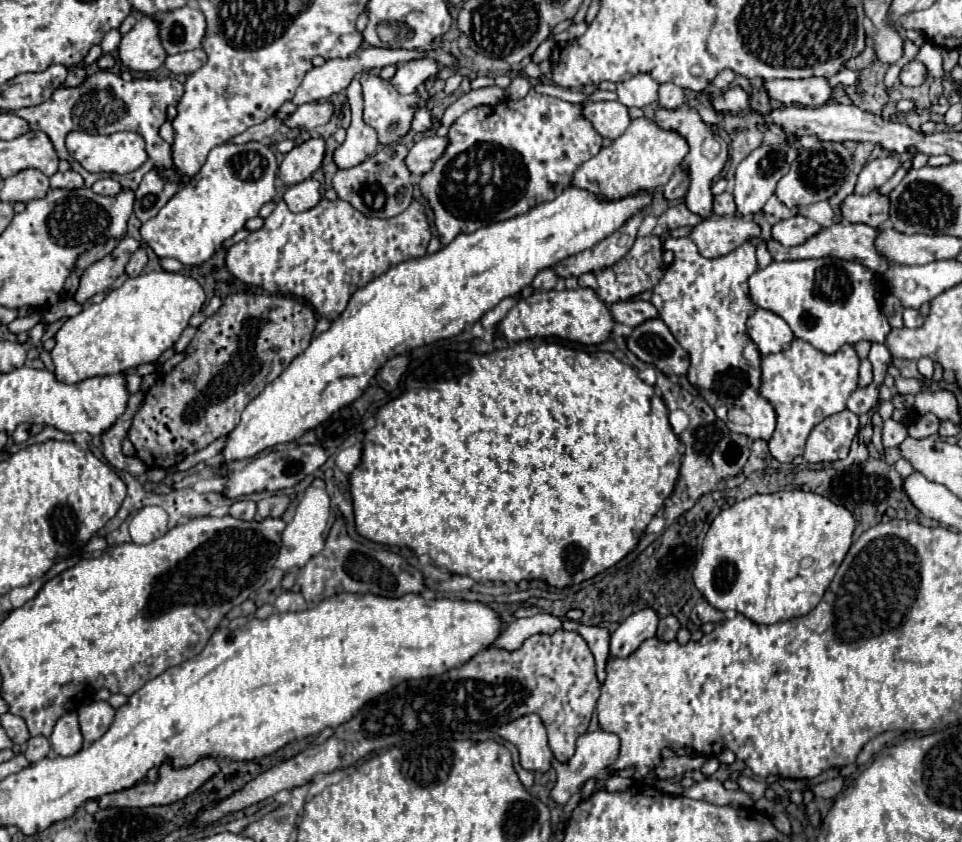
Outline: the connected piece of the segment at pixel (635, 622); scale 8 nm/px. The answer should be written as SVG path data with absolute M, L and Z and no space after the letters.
M643 609L643 611L633 613L611 635L609 655L615 659L629 657L633 651L637 651L637 647L643 641L655 637L657 623L659 623L659 617L653 609Z

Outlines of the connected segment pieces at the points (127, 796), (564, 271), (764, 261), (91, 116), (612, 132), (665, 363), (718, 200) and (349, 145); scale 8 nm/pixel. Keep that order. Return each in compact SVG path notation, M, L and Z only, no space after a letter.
M201 759L197 761L195 765L191 767L185 767L185 769L173 769L171 763L165 763L161 765L159 769L159 779L157 783L139 783L131 789L125 789L125 791L119 791L119 793L111 793L111 795L103 795L99 799L99 809L107 809L107 807L149 807L149 805L169 805L169 803L175 803L183 797L187 797L189 793L193 793L197 787L201 787L211 775L215 775L219 771L219 765L215 759Z
M639 211L635 213L631 219L627 219L615 233L611 233L609 237L605 237L603 241L595 243L591 249L581 251L579 255L571 255L563 261L559 261L555 265L555 273L563 279L567 277L579 277L583 273L591 273L591 271L599 271L603 267L611 267L615 265L619 259L623 259L623 255L627 255L627 251L633 247L635 237L637 237L637 229L643 221L645 213Z
M761 239L759 245L757 245L757 263L759 263L759 267L763 269L763 267L767 267L771 261L773 261L773 259L771 259L771 255L769 255L769 251L767 251L767 241Z
M99 71L87 77L79 87L59 87L47 101L13 111L23 117L31 129L47 133L57 153L65 153L65 135L69 131L85 131L97 135L109 135L117 131L141 133L147 143L148 160L137 170L117 177L124 189L136 191L143 176L154 168L175 169L171 145L161 139L159 127L167 121L167 107L177 105L183 97L183 85L177 79L133 79L123 81L111 71Z
M601 101L601 103L589 103L583 109L583 117L591 121L595 131L605 139L619 139L619 135L625 133L631 119L627 113L627 107L619 101Z
M659 317L647 319L639 327L633 327L631 335L627 337L627 349L641 361L661 369L665 375L687 373L687 351L683 351Z
M731 191L713 197L713 213L715 215L735 215L735 201Z
M355 113L351 119L351 125L347 129L347 139L335 151L333 161L339 169L355 167L355 165L363 163L369 155L373 155L377 145L379 145L377 133L361 119L359 113Z

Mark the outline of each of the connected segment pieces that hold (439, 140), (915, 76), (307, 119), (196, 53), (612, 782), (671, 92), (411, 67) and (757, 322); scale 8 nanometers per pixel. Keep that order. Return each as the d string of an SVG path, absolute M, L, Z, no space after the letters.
M427 135L427 137L419 139L407 155L409 171L413 175L425 175L427 171L431 171L435 161L443 157L445 149L447 149L447 137Z
M913 59L913 61L909 61L909 63L901 69L901 77L899 77L899 79L901 79L901 83L907 85L907 87L923 85L925 79L927 79L927 67L925 67L921 61Z
M307 103L307 105L299 105L295 109L295 113L287 115L283 119L283 123L289 129L305 129L311 131L319 125L325 125L333 115L333 105L329 103Z
M193 49L193 51L185 51L179 55L169 55L165 61L165 67L173 73L185 73L191 75L195 73L199 67L203 67L203 63L207 63L207 53L203 49Z
M611 775L609 781L605 783L605 789L607 791L625 791L633 781L627 779L627 777L619 777L619 775Z
M663 83L659 87L659 105L661 107L679 107L685 103L685 91L673 83Z
M413 59L399 65L399 71L391 79L391 83L399 93L407 95L407 93L413 93L419 85L423 85L429 77L437 75L439 71L441 67L439 63L435 63L435 59Z
M757 309L749 317L747 329L749 337L757 343L763 355L785 351L791 345L791 341L795 341L795 335L789 329L789 325L779 315L765 309Z

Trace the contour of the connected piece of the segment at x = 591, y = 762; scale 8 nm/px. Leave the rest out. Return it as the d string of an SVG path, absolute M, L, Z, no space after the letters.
M603 729L593 731L593 733L585 733L577 739L577 749L575 755L567 761L567 763L560 763L553 761L552 767L557 769L557 785L551 791L551 797L559 803L565 805L569 801L569 797L591 777L603 779L609 777L609 765L615 763L615 759L619 757L619 737L615 733L607 733Z

